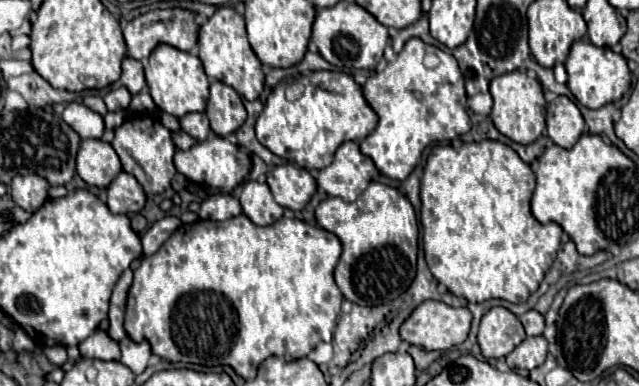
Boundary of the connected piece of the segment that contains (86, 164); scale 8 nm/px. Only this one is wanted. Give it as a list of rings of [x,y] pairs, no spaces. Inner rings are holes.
[[[82,140],[76,158],[76,170],[86,184],[106,188],[122,172],[122,164],[108,142]]]

